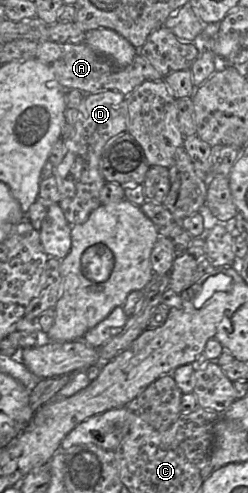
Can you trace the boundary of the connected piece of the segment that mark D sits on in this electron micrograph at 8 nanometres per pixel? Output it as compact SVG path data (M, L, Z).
M108 90L86 94L78 107L72 126L66 126L62 140L66 147L63 160L54 167L59 191L59 205L71 225L85 222L101 205L100 193L106 183L101 173L101 157L109 139L127 131L128 104L126 96L119 91Z

